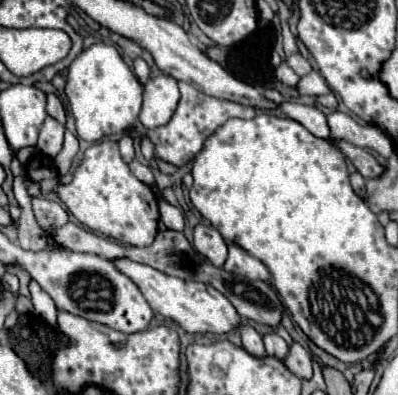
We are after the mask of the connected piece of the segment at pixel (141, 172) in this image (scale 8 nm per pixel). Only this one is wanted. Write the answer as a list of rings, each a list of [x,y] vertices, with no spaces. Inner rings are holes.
[[[133,160],[133,162],[129,162],[129,168],[131,168],[131,172],[133,172],[141,182],[155,184],[155,176],[153,176],[153,172],[151,172],[149,166],[143,166],[143,164],[139,164],[137,160]]]

